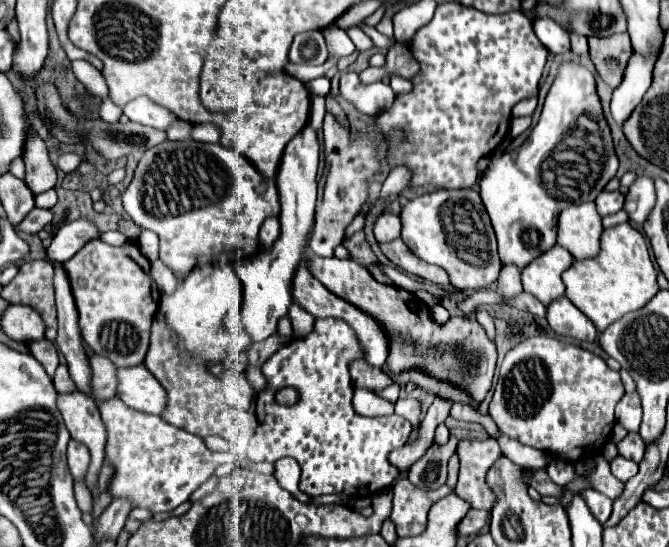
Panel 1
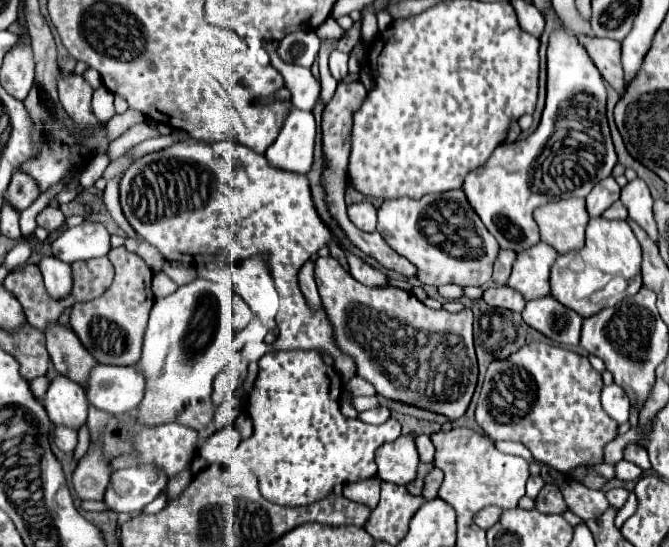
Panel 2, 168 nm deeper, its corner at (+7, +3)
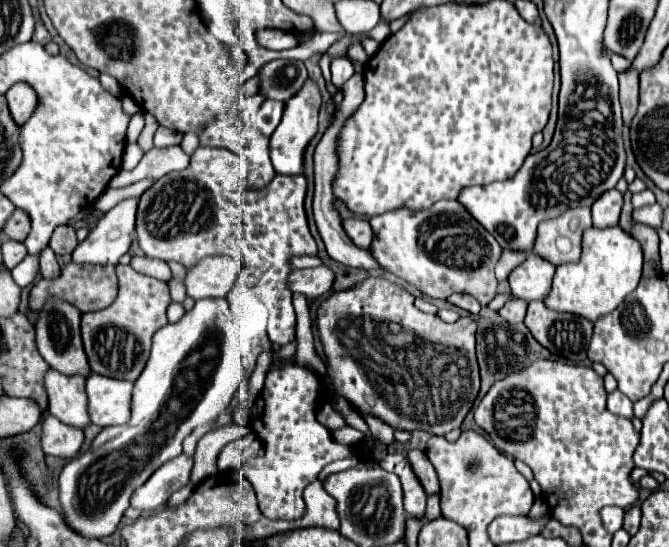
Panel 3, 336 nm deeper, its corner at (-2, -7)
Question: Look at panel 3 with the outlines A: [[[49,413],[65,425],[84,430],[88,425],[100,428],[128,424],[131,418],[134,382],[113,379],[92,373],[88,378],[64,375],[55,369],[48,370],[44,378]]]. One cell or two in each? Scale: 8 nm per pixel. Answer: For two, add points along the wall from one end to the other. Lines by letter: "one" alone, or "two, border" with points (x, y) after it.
A: two, border (86, 378), (84, 388), (87, 398), (87, 411), (91, 423)

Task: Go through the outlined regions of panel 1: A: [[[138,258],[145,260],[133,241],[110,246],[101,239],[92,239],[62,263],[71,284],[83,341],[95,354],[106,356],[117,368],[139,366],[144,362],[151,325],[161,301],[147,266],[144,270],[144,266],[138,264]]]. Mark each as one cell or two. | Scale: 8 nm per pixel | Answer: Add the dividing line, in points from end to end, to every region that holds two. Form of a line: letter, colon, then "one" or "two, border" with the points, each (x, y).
A: one

